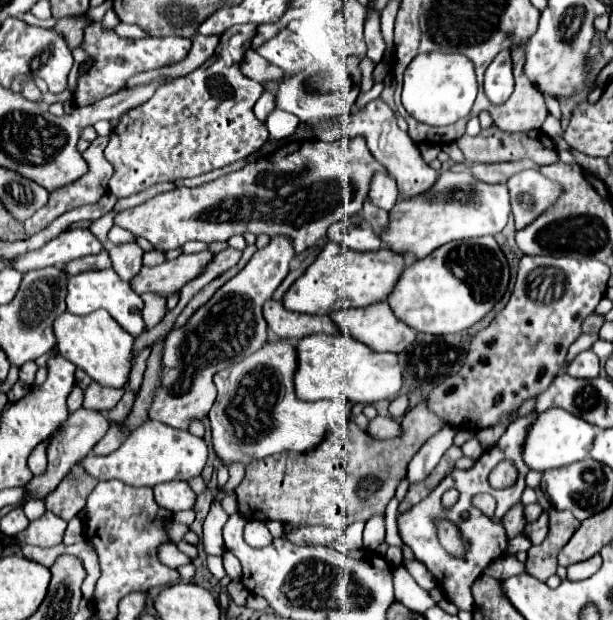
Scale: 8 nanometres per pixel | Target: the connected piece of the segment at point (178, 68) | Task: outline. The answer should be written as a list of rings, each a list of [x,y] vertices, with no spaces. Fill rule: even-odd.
[[[196,34],[192,38],[192,48],[186,56],[186,60],[182,60],[180,64],[174,64],[172,68],[162,68],[162,70],[156,70],[156,72],[144,72],[144,74],[136,76],[136,80],[130,80],[128,86],[136,86],[136,84],[144,84],[148,80],[156,80],[156,76],[172,76],[172,80],[178,78],[178,76],[186,76],[188,72],[196,70],[198,66],[202,66],[212,56],[218,42],[220,42],[220,36],[216,36],[216,34],[214,36]]]

